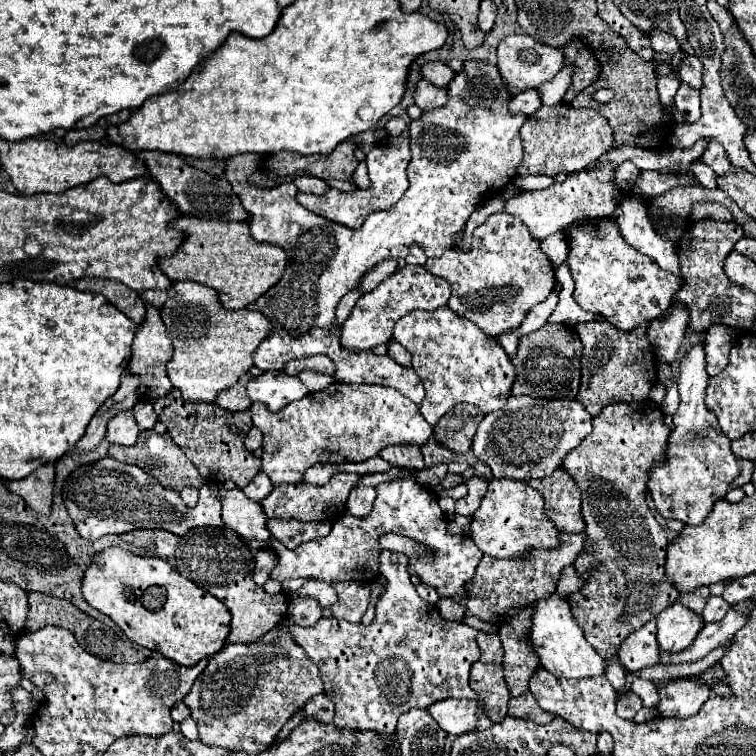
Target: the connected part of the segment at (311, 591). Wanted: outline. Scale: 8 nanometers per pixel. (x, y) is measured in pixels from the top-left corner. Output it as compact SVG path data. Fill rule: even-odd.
M307 581L299 591L295 591L295 593L291 593L291 599L295 599L295 597L315 597L317 601L319 601L319 605L321 607L331 607L331 605L335 605L337 603L337 593L333 591L333 587L329 585L329 583L325 583L325 581Z

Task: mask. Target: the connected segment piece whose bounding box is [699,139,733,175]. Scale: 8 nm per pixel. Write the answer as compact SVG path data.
M707 139L707 149L699 157L699 161L705 163L707 167L711 167L717 175L725 175L725 173L729 173L733 169L733 165L731 165L731 161L729 161L723 145L719 145L713 139Z

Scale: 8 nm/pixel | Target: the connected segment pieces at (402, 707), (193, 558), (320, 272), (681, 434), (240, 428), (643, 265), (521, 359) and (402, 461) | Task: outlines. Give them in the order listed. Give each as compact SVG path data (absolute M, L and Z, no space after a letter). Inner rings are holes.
M381 551L379 573L389 581L387 591L377 601L375 621L369 627L353 627L339 619L321 619L313 627L299 627L289 619L283 621L295 641L305 649L313 663L321 671L325 683L325 695L335 703L335 727L351 731L377 731L381 735L393 735L397 719L413 707L425 709L427 705L447 699L447 697L467 697L477 699L477 693L469 687L469 669L479 659L481 651L475 643L475 629L465 623L453 623L441 619L435 605L423 601L415 585L411 583L409 559L403 553Z
M195 527L191 529L179 543L177 553L177 571L195 581L199 587L221 599L231 611L231 633L227 637L229 643L251 643L261 635L271 631L287 617L289 599L285 593L269 595L263 587L253 583L253 567L255 559L251 557L251 549L247 543L225 527Z
M465 61L463 71L457 71L451 83L447 85L447 103L437 109L427 109L421 113L419 119L411 121L409 125L409 137L411 137L411 161L407 167L407 179L409 187L405 195L389 209L371 213L365 223L359 229L341 227L335 221L327 221L325 217L319 217L307 209L303 209L295 199L295 185L293 183L281 183L271 189L259 189L251 185L247 179L260 170L259 165L264 155L247 153L235 155L227 159L225 177L233 185L235 193L239 193L243 207L251 213L249 217L249 231L251 237L259 243L273 243L279 245L287 253L287 267L283 271L283 277L273 285L265 295L261 295L255 301L255 309L263 313L271 323L273 331L271 335L255 349L253 353L253 365L261 371L275 371L283 369L287 361L317 355L323 353L331 357L335 363L335 379L343 383L373 383L373 385L387 385L395 387L405 397L409 397L413 403L421 403L425 397L423 383L419 381L415 369L401 367L397 361L393 361L387 355L375 355L373 351L351 351L341 345L341 327L335 321L335 307L339 299L349 293L359 279L365 275L367 269L371 269L375 263L393 257L401 259L407 255L407 249L417 243L427 257L439 257L445 249L453 247L451 237L459 233L459 229L465 227L469 215L483 203L487 197L497 195L503 191L515 177L517 167L523 157L523 145L519 139L519 129L525 123L523 113L511 113L509 103L513 95L507 89L505 79L501 77L497 65L491 65L489 61ZM311 285L315 287L315 305L311 307Z
M705 341L691 345L679 363L681 405L673 415L675 429L667 439L665 457L649 471L649 493L657 511L665 519L679 519L687 525L699 525L711 513L713 503L723 499L731 489L751 481L753 461L731 453L731 439L721 433L715 413L705 405L709 375L705 371Z
M173 389L169 395L155 401L155 413L207 483L225 483L231 479L239 489L243 489L261 471L261 461L243 445L249 429L253 427L249 409L231 413L219 409L215 403L183 401L179 391Z
M583 217L571 223L567 231L567 243L569 253L563 265L569 267L575 281L573 299L585 311L607 317L613 327L625 333L635 331L643 321L651 317L659 317L681 287L679 277L667 273L651 257L633 249L623 239L615 219L611 217Z
M545 325L543 329L521 337L517 353L511 359L517 373L517 381L513 383L511 395L531 395L539 399L575 399L581 377L581 349L583 345L571 325Z
M389 445L387 449L383 449L383 453L379 453L379 457L383 457L385 461L393 463L395 467L411 467L411 469L423 469L423 455L421 449L417 445Z

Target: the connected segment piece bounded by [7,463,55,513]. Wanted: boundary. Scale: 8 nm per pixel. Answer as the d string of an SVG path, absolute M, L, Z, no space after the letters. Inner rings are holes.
M47 463L39 467L35 473L31 473L25 479L9 481L7 489L17 493L25 499L25 503L35 509L37 513L51 513L53 503L53 489L55 489L55 467L53 463Z

